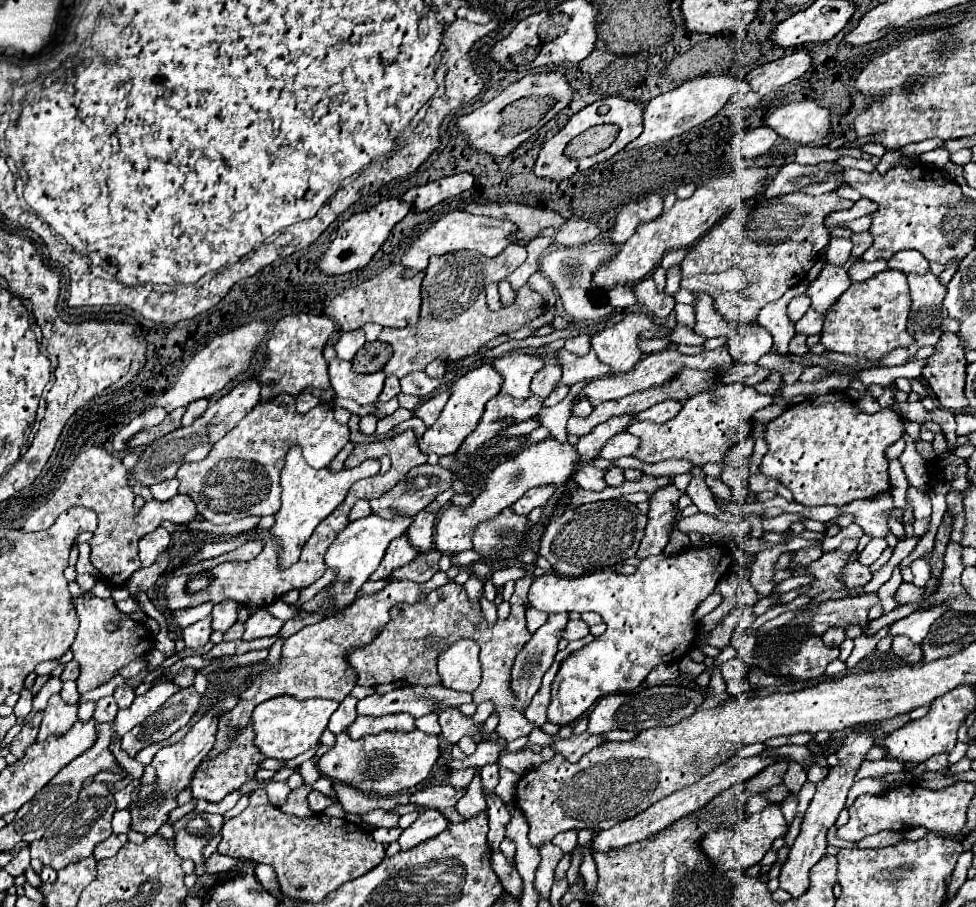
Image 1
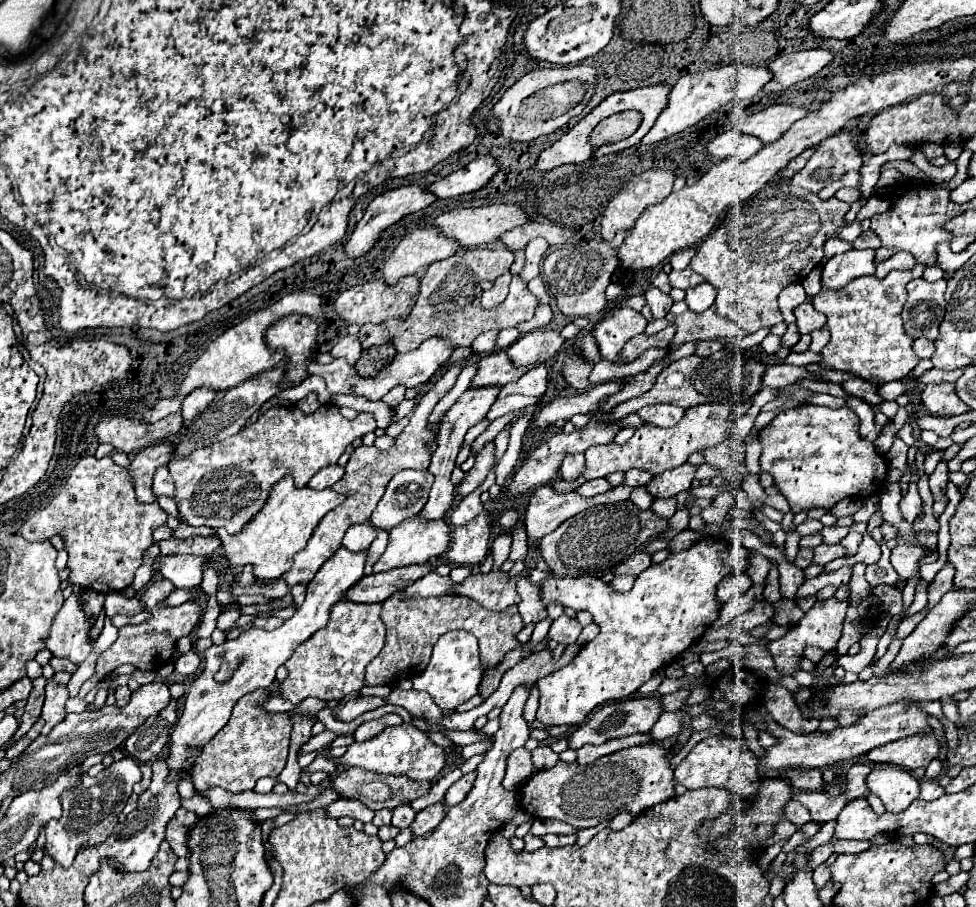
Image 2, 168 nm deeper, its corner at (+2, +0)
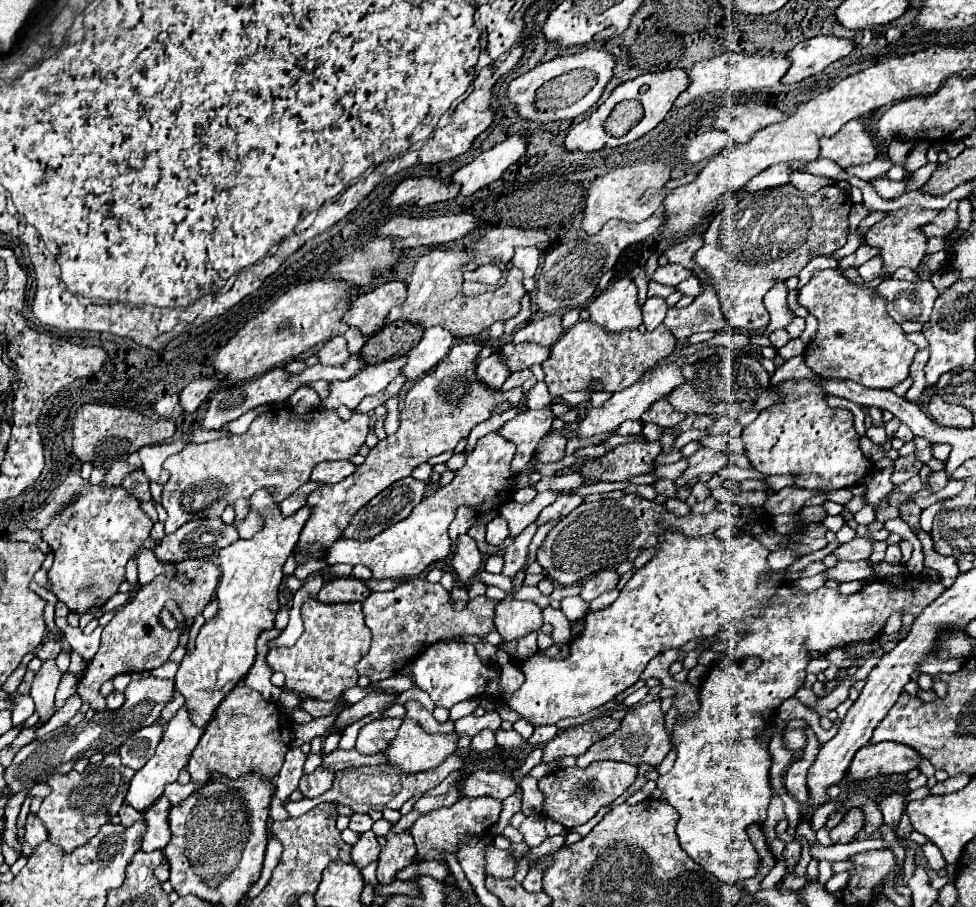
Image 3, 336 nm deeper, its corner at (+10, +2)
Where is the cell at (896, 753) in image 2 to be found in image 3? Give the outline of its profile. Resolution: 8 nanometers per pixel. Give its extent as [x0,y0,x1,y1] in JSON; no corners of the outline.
[848,742,922,780]

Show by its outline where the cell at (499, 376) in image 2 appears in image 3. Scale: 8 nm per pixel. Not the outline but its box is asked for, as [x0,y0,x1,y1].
[496,344,550,372]

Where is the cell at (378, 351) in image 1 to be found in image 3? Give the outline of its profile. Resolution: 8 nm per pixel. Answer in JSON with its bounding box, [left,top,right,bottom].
[360,322,422,366]

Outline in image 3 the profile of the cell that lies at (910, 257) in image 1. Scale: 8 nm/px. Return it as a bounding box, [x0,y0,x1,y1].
[858,256,882,282]

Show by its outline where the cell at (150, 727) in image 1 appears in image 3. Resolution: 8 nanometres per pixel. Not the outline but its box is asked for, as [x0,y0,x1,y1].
[120,724,162,770]

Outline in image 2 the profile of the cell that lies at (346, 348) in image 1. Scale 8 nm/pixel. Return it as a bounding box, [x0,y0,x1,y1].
[330,336,362,366]

